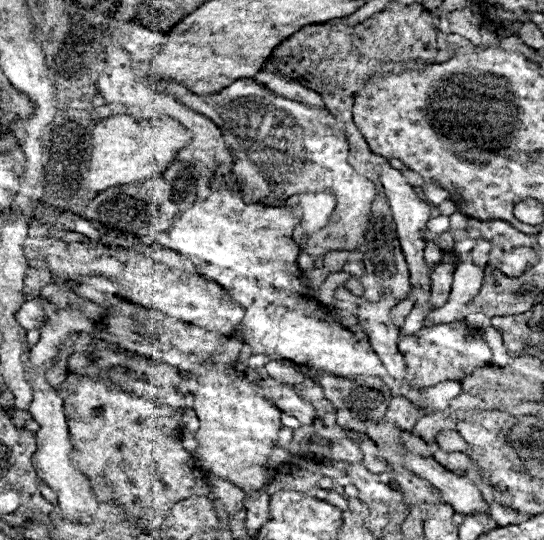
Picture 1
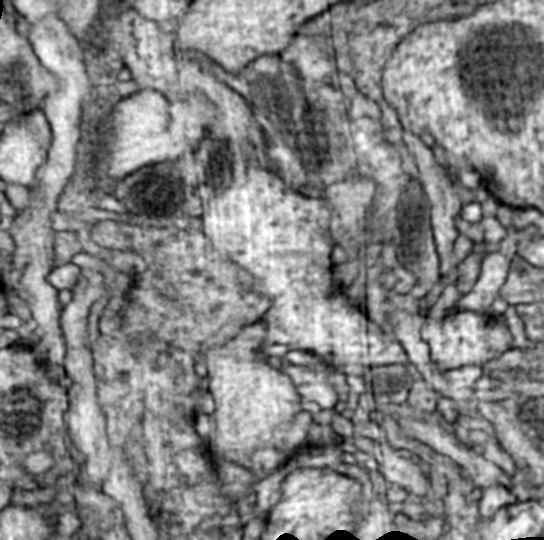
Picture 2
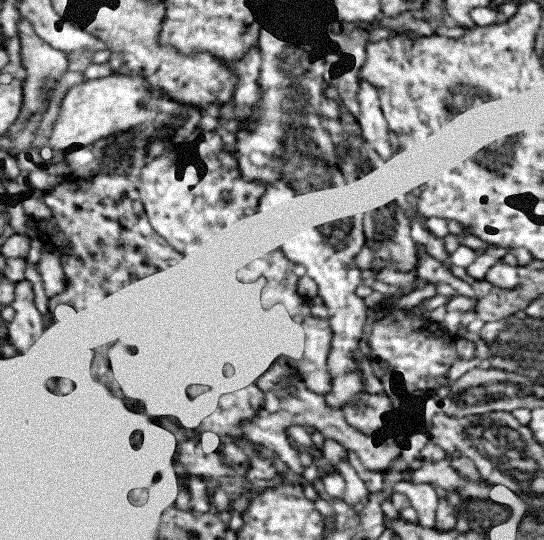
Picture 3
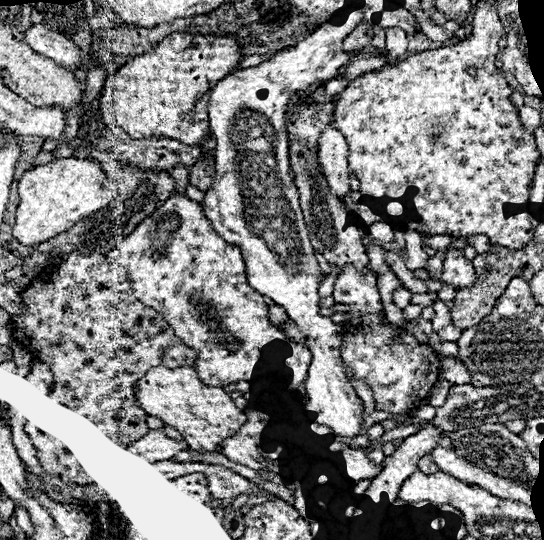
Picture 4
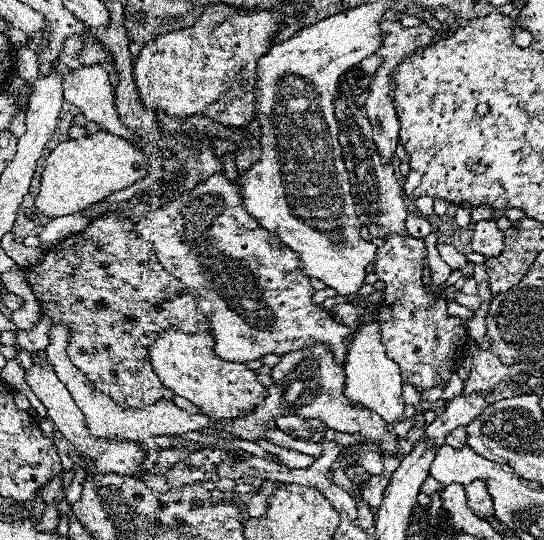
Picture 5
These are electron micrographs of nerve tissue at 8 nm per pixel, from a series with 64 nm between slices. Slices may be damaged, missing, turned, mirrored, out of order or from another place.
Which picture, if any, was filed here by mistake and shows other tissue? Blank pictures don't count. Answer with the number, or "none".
none

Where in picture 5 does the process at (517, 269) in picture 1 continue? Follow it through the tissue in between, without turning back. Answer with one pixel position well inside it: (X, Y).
(487, 240)

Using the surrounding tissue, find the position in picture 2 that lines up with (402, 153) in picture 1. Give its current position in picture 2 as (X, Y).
(433, 127)

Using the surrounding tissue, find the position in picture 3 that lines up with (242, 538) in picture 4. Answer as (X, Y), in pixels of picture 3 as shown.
(246, 517)

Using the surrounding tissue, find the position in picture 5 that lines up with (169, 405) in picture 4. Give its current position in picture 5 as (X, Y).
(184, 376)

